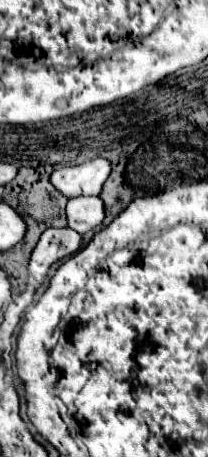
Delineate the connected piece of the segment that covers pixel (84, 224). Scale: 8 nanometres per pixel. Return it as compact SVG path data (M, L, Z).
M73 197L67 203L69 227L77 233L87 233L97 229L105 219L105 203L101 197Z

